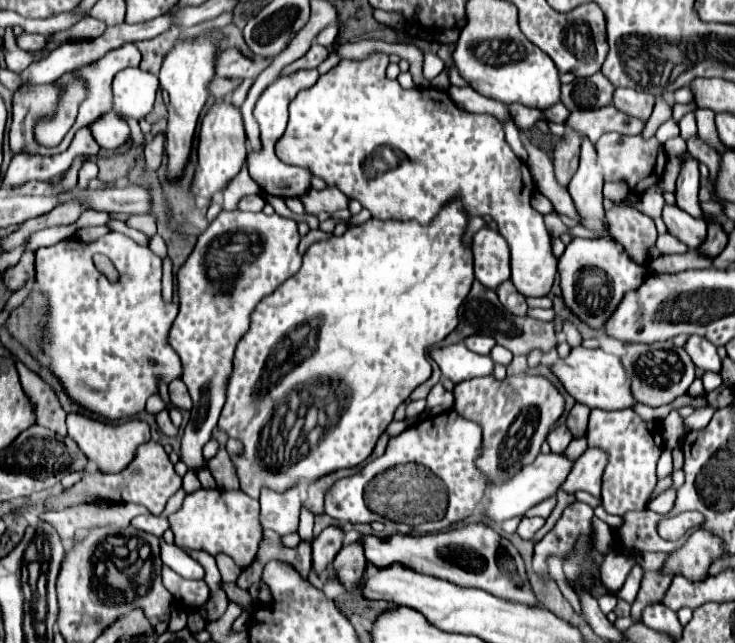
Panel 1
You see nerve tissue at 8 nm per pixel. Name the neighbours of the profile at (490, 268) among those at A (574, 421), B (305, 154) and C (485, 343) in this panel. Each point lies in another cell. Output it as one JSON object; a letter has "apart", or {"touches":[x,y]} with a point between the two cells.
{"A":"apart","B":{"touches":[508,250]},"C":"apart"}

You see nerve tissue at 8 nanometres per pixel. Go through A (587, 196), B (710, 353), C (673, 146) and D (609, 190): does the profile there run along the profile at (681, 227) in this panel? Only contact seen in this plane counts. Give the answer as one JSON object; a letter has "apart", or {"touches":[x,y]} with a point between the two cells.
{"A":"apart","B":"apart","C":"apart","D":"apart"}

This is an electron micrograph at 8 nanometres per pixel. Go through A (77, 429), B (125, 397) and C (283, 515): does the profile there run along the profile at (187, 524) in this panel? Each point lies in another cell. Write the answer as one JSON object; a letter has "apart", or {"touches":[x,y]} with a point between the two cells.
{"A":"apart","B":"apart","C":{"touches":[258,515]}}

